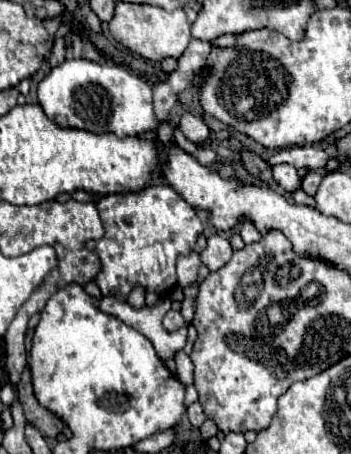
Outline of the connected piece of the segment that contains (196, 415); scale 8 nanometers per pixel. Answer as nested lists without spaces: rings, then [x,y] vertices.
[[[195,401],[195,403],[191,403],[191,405],[187,407],[187,415],[189,415],[191,425],[201,427],[201,423],[203,423],[203,419],[205,419],[205,413],[203,413],[203,407],[201,407],[197,401]]]

